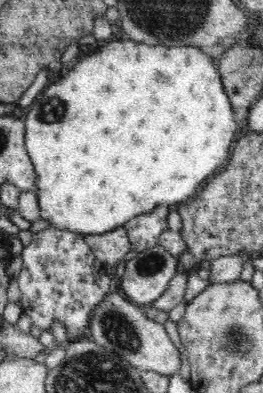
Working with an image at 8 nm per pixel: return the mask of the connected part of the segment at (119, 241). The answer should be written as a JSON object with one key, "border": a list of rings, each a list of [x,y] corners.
{"border":[[[124,226],[105,234],[85,234],[83,238],[104,266],[116,265],[131,254],[131,243]]]}

